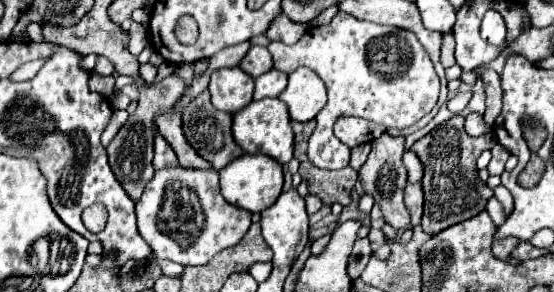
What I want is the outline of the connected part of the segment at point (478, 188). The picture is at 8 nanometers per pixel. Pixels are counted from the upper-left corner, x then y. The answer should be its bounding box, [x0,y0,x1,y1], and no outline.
[410,116,496,234]

